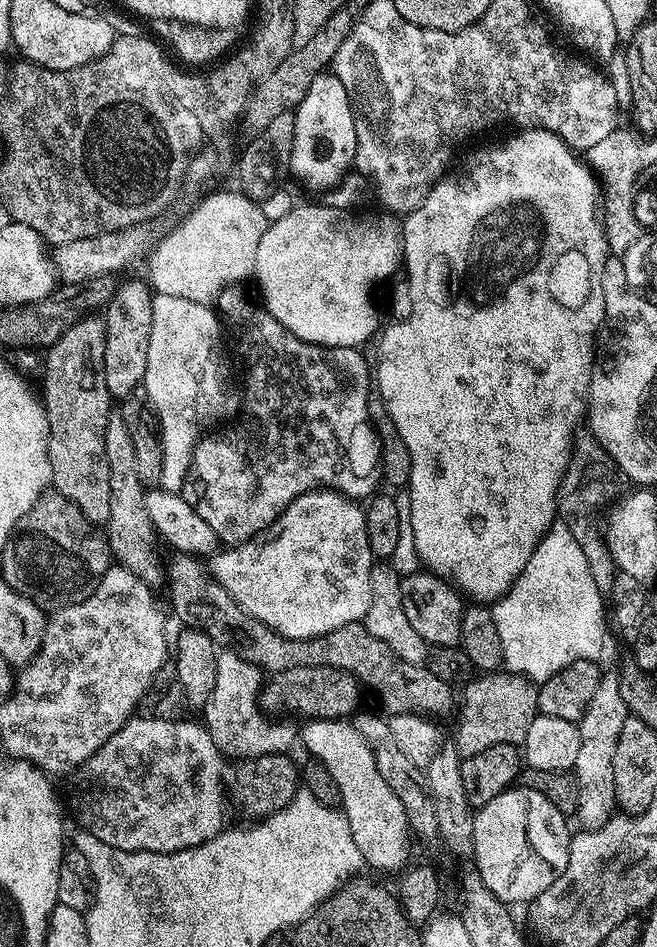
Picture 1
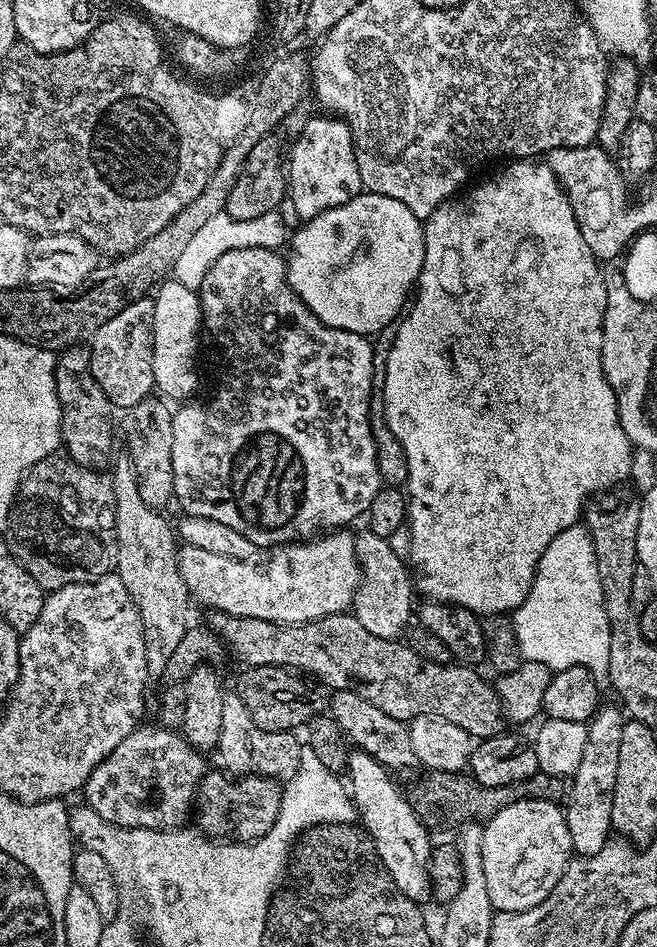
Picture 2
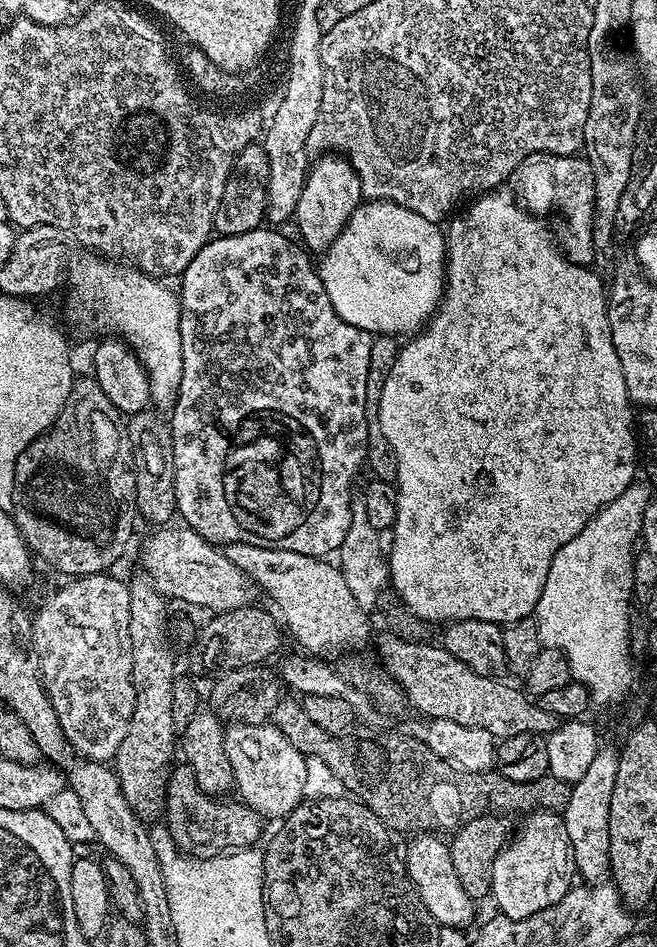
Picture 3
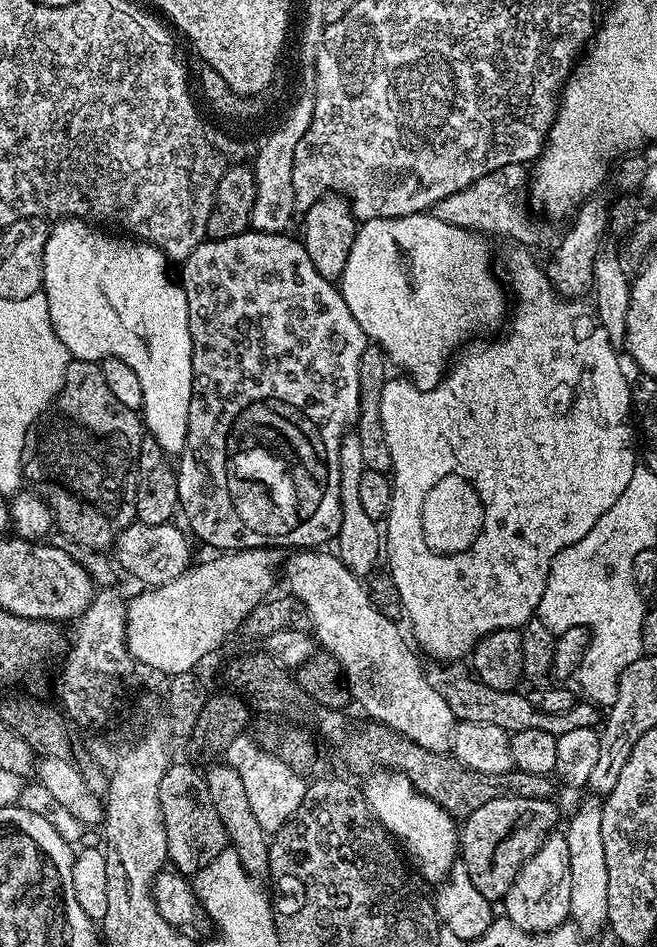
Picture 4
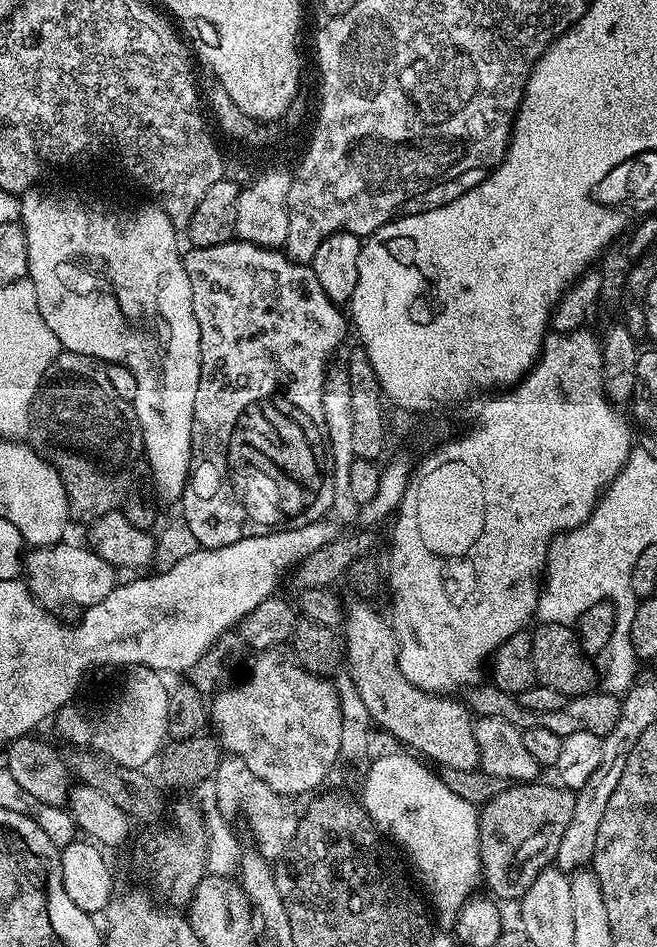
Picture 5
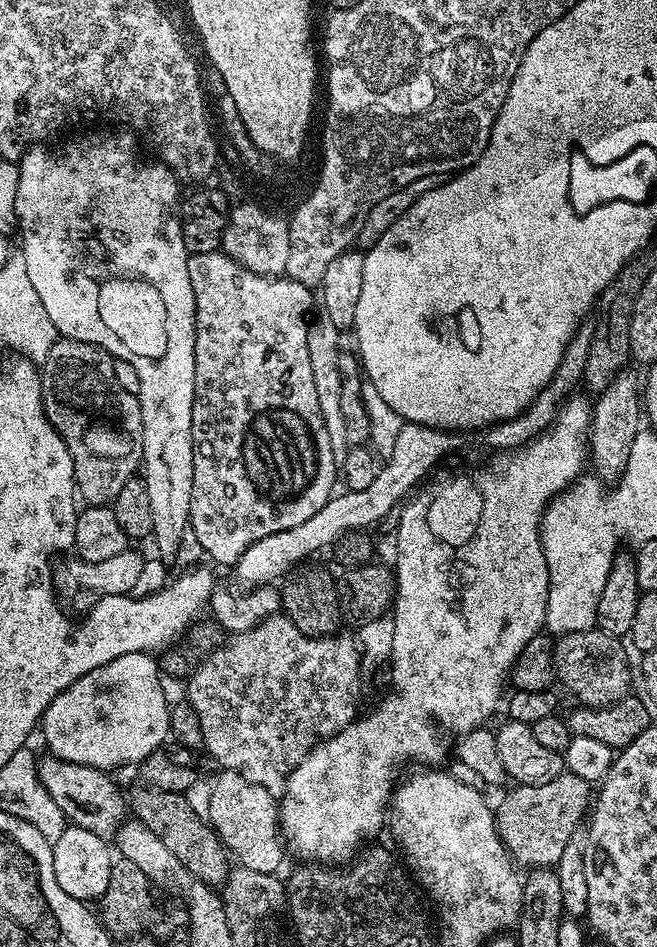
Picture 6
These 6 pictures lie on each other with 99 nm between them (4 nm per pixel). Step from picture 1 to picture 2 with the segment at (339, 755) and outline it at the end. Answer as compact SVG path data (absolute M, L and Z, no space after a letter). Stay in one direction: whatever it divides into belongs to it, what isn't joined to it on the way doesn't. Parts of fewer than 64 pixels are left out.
M356 750L349 755L346 780L350 785L350 795L356 806L359 823L376 843L376 853L390 874L394 886L398 886L406 898L424 902L428 888L430 892L430 861L434 843L428 837L423 822L416 817L411 802L396 789L391 778L393 779L389 769L383 768L370 754Z

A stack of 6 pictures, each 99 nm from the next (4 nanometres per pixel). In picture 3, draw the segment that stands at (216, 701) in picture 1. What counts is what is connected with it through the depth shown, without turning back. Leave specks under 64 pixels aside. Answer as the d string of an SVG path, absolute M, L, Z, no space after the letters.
M270 722L267 724L233 723L224 733L226 754L234 770L235 791L239 799L261 816L289 816L305 799L304 787L308 771L306 757Z

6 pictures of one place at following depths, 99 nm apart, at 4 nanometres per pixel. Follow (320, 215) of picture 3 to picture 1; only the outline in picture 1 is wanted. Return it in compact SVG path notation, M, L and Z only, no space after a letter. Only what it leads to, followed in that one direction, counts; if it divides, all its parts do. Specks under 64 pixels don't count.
M335 74L316 76L314 82L310 82L310 90L306 90L306 98L302 98L294 111L291 175L296 175L312 192L327 193L349 175L356 163L356 114L346 94L346 86L342 86Z

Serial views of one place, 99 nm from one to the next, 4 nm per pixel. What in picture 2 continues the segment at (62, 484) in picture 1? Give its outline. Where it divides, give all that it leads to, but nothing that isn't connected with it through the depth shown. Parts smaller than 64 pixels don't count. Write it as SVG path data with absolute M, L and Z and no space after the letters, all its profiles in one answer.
M66 348L56 357L56 389L60 403L62 448L68 459L89 470L103 469L104 459L112 452L112 403L102 394L102 386L94 382L90 370L88 348Z

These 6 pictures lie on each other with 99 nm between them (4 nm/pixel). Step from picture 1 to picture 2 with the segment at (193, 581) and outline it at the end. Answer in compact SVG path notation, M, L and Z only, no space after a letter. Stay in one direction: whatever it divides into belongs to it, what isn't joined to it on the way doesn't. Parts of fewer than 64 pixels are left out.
M351 611L335 612L315 620L309 624L275 624L266 622L262 618L242 618L231 616L225 612L207 613L207 627L241 660L241 665L253 668L254 666L278 666L295 670L305 677L317 676L324 684L329 684L329 689L339 690L349 687L366 702L374 702L378 710L390 714L390 718L398 718L405 722L413 716L422 714L438 714L446 718L446 722L454 722L454 726L462 726L474 738L497 736L505 727L506 720L502 715L501 704L496 695L495 687L487 684L479 676L477 669L465 666L459 662L439 664L422 658L412 648L411 643L400 640L387 640L369 634L358 622L358 618Z

